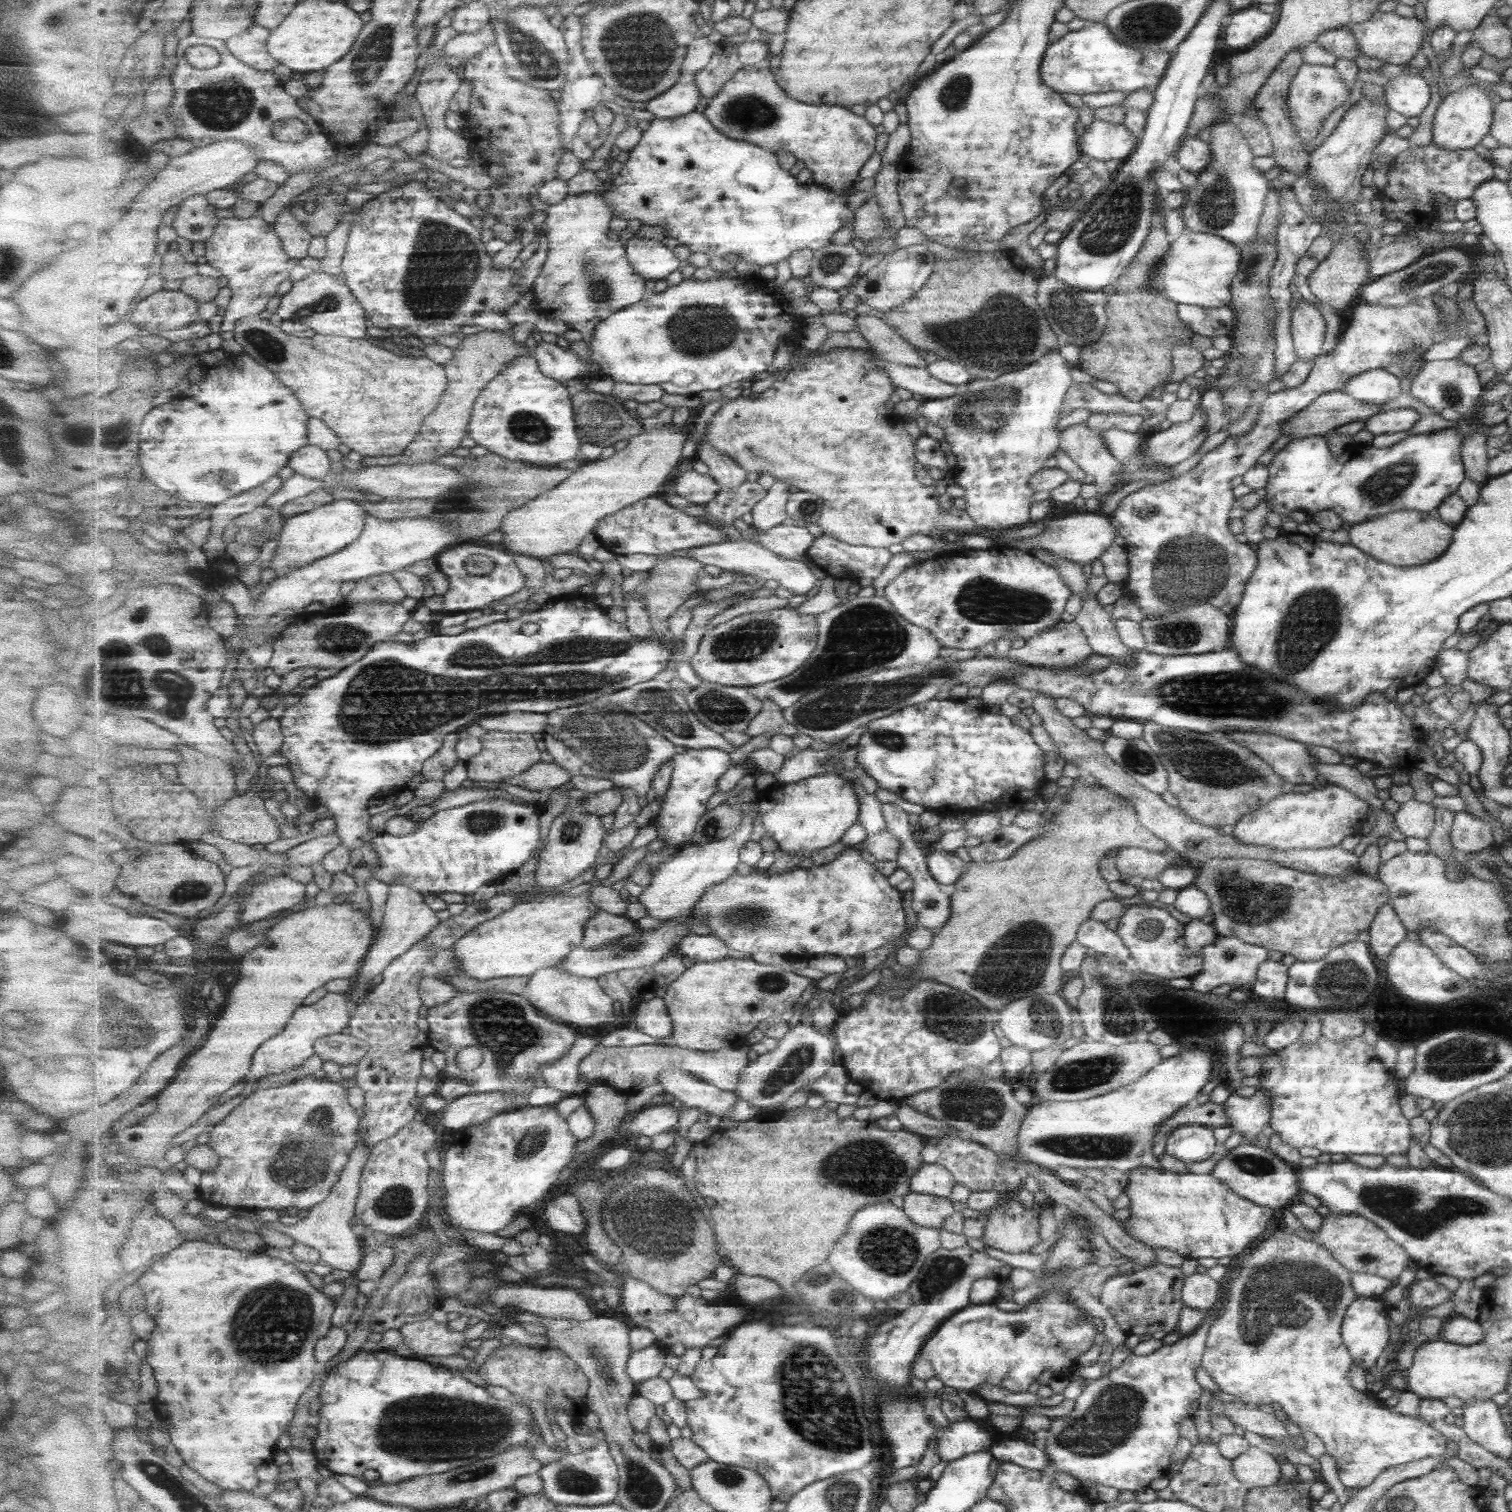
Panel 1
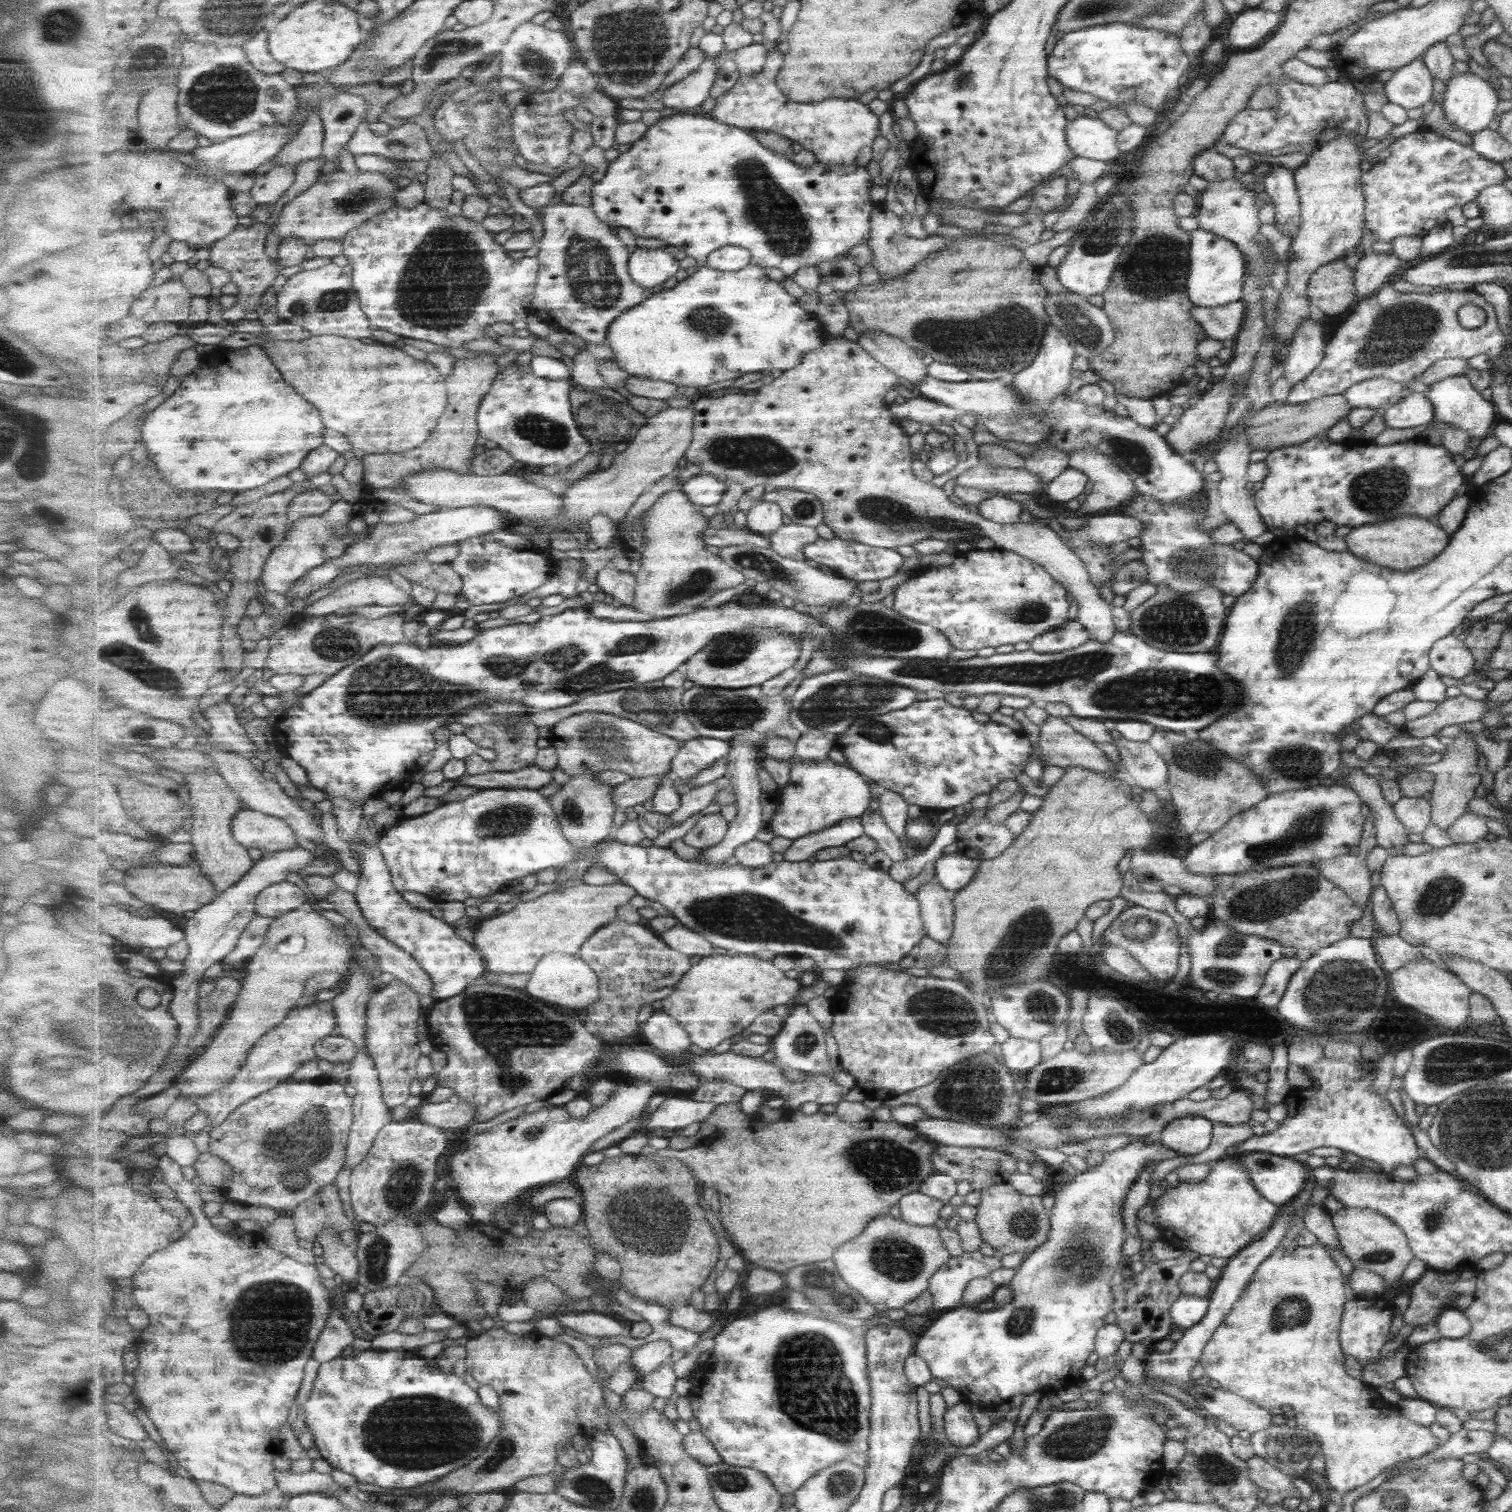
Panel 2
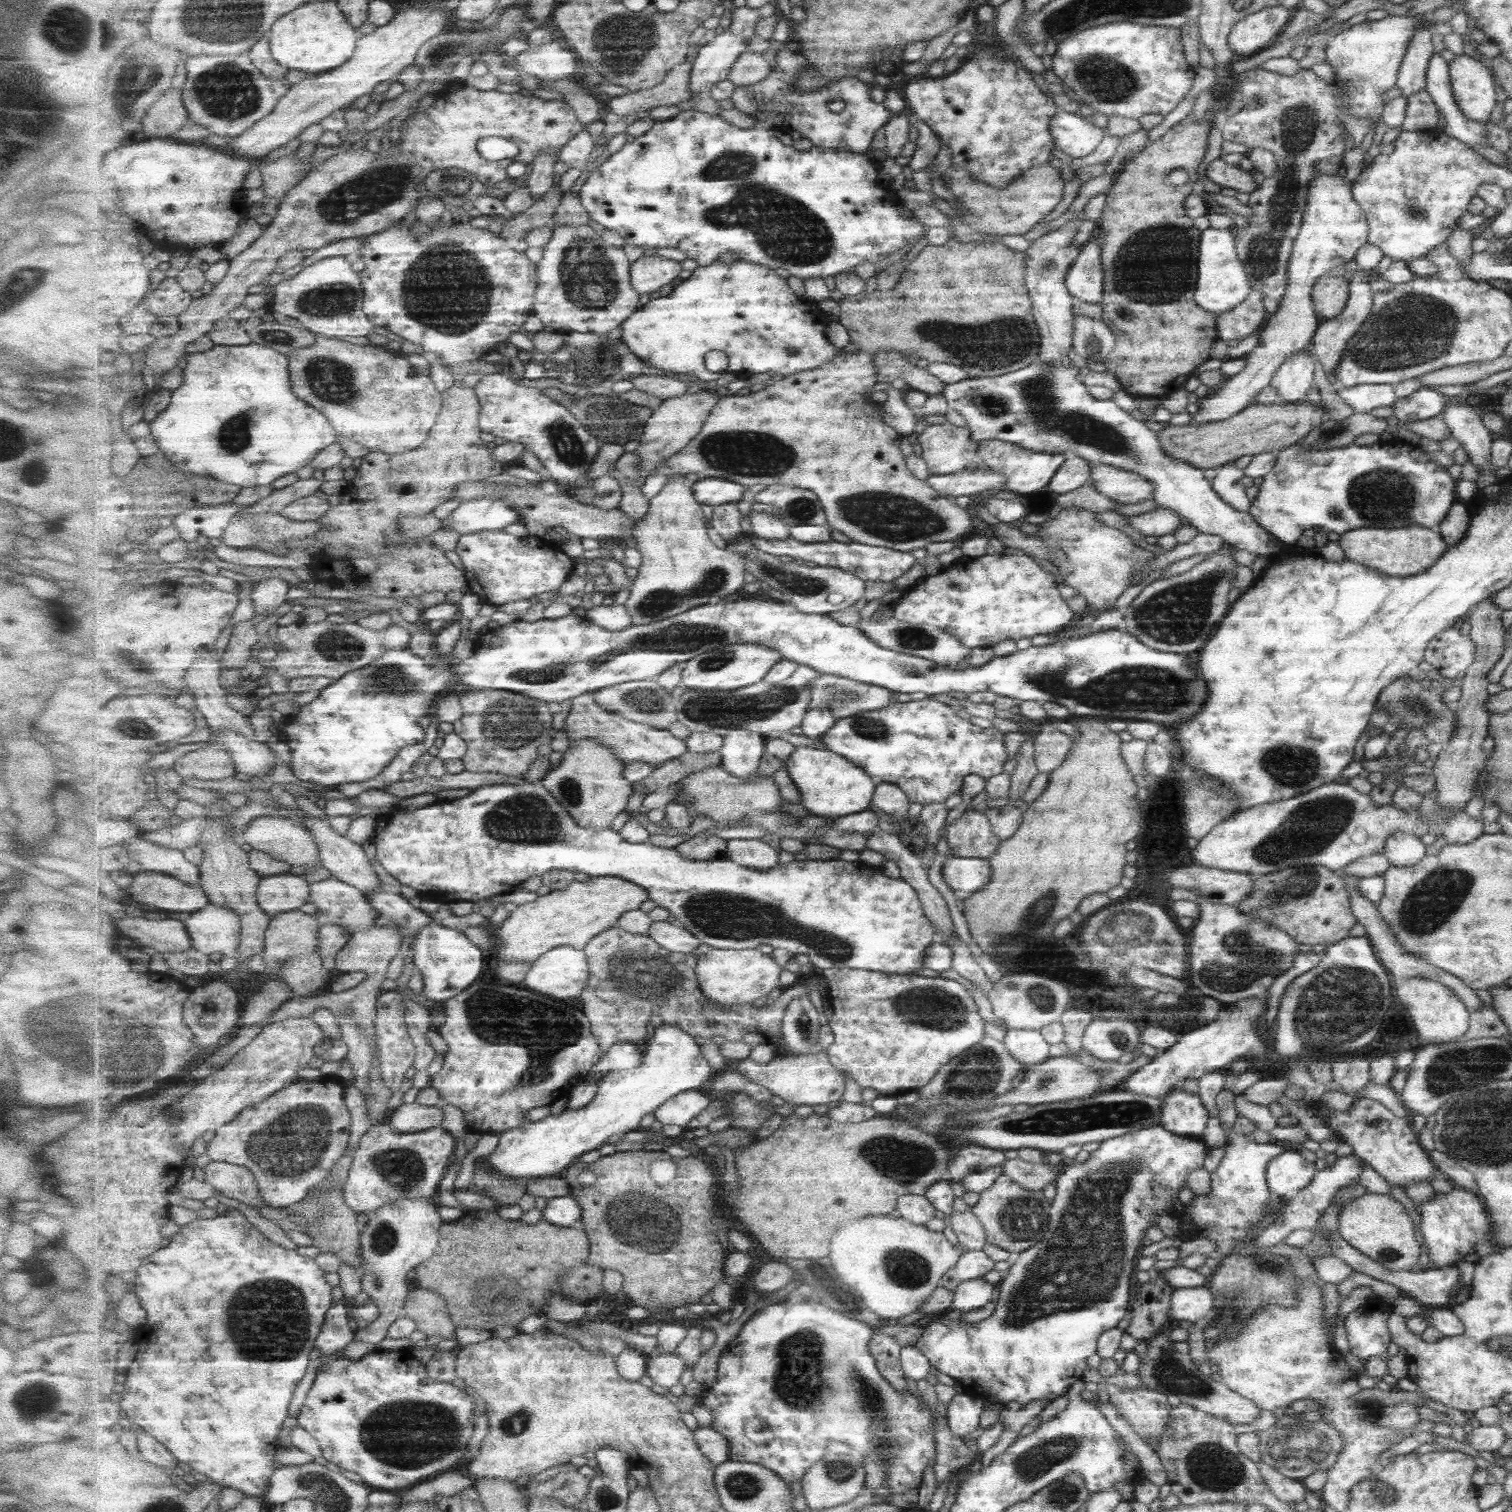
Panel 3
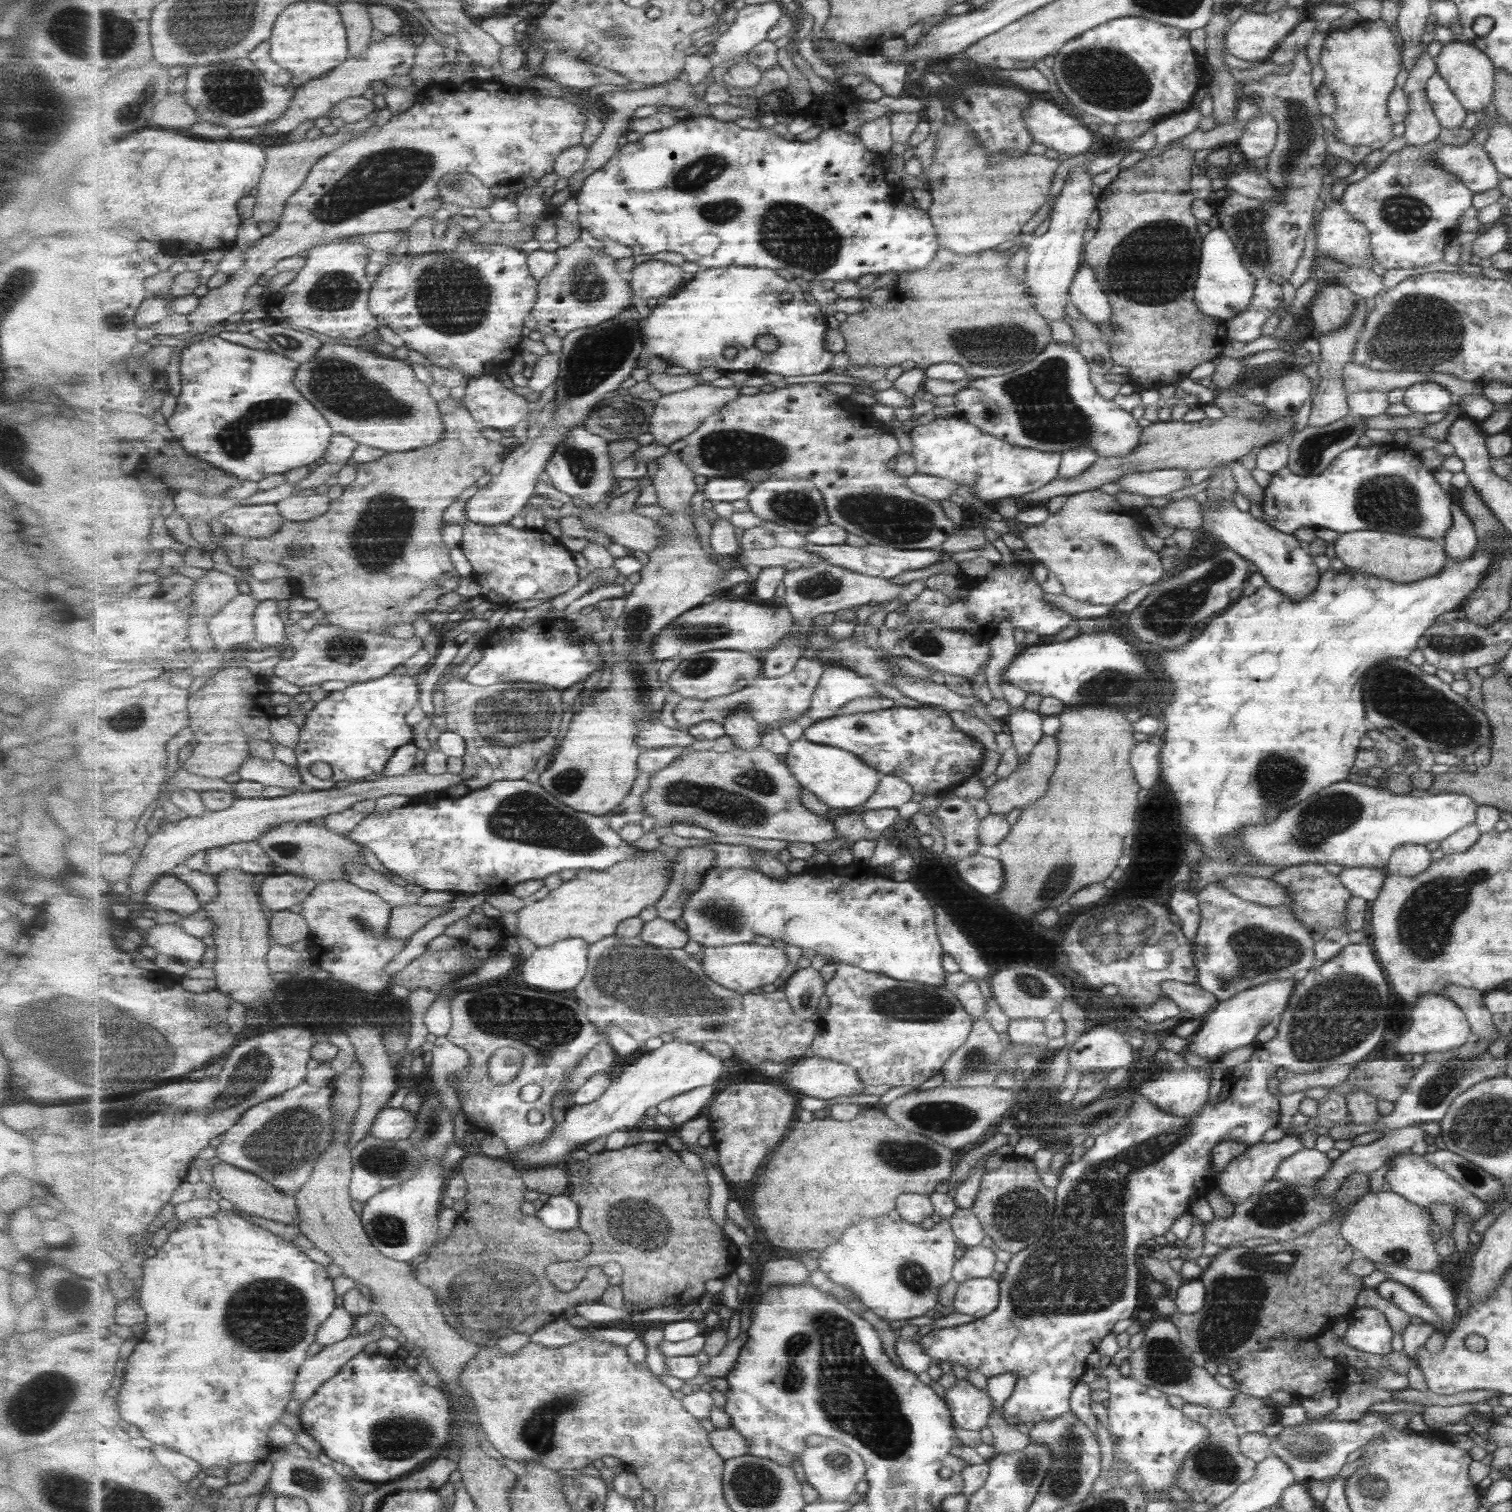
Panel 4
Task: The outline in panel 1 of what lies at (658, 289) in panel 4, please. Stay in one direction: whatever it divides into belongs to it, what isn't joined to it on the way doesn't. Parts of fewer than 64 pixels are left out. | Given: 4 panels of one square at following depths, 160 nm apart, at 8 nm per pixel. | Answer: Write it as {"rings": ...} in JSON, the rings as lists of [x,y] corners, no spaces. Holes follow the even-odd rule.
{"rings":[[[627,235],[623,242],[628,253],[629,263],[635,272],[647,280],[665,280],[675,270],[680,271],[684,261],[675,256],[674,250],[667,248],[662,241],[646,240]]]}

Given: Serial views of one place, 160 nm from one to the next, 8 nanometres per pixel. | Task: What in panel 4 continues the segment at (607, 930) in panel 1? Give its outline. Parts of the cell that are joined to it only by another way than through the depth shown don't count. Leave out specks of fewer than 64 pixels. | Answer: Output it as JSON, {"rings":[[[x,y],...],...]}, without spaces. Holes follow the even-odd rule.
{"rings":[[[614,933],[613,936],[590,944],[588,974],[574,990],[577,1000],[581,1000],[581,1008],[584,1009],[588,1019],[605,1037],[599,1045],[594,1046],[593,1050],[578,1062],[578,1065],[570,1072],[568,1079],[557,1091],[559,1097],[568,1094],[569,1099],[565,1101],[568,1107],[572,1105],[572,1096],[590,1077],[603,1071],[618,1068],[617,1054],[606,1037],[608,1028],[613,1025],[624,1028],[641,1045],[649,1038],[657,1038],[661,1034],[670,1034],[674,1039],[688,1041],[691,1044],[709,1041],[726,1042],[733,1047],[735,1059],[740,1066],[750,1069],[757,1069],[757,1066],[761,1066],[767,1060],[784,1065],[803,1060],[807,1056],[807,1051],[811,1050],[813,1041],[818,1037],[817,1032],[821,1029],[819,1022],[802,1019],[793,1010],[792,1004],[782,988],[771,993],[751,992],[747,994],[729,990],[707,976],[699,957],[694,957],[682,949],[652,946],[640,936],[627,939]]]}

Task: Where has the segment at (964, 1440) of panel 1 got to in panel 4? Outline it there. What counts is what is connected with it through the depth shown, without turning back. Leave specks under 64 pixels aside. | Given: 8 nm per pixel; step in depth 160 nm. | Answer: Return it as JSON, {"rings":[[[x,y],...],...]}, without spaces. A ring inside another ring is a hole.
{"rings":[[[963,1379],[957,1381],[957,1384],[946,1392],[945,1397],[957,1427],[979,1432],[988,1427],[990,1416],[995,1409],[986,1388],[976,1388],[967,1379]]]}

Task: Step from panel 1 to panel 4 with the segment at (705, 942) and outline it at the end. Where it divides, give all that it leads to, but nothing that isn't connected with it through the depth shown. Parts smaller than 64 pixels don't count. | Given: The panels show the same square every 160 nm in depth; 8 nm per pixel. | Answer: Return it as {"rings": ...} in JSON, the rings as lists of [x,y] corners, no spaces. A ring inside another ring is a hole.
{"rings":[[[658,916],[644,924],[640,937],[652,946],[669,949],[683,949],[691,939],[687,929],[683,930],[673,921]]]}

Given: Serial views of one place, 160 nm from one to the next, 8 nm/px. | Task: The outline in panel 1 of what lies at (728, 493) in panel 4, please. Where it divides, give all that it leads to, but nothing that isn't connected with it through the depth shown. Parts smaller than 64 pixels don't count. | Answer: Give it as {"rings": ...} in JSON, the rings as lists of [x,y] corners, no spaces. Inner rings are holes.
{"rings":[[[691,470],[681,473],[679,477],[672,480],[671,491],[693,504],[705,505],[719,494],[720,487],[720,484],[711,476]]]}

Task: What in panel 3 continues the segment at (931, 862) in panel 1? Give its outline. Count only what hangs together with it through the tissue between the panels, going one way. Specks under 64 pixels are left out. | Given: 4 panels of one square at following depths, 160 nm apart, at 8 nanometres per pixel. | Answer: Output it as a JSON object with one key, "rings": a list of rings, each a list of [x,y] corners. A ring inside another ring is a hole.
{"rings":[[[950,856],[944,863],[942,874],[946,884],[955,890],[957,898],[967,898],[989,884],[992,864],[990,859]]]}

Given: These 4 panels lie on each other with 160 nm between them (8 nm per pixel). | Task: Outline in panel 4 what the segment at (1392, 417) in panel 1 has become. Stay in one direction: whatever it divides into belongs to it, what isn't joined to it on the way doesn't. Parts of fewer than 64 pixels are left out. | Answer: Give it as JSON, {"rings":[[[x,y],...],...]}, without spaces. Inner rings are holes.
{"rings":[[[1431,381],[1415,383],[1404,390],[1402,403],[1413,413],[1443,412],[1453,404],[1452,394],[1440,384]]]}

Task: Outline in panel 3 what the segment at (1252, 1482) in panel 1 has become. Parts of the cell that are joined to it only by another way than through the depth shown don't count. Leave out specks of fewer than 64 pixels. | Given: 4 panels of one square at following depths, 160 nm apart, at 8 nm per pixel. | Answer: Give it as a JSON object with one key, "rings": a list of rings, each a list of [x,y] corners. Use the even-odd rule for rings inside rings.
{"rings":[[[1261,1461],[1256,1462],[1256,1467],[1260,1472],[1265,1486],[1277,1500],[1292,1506],[1296,1502],[1301,1502],[1301,1500],[1304,1499],[1306,1488],[1299,1480],[1296,1481],[1285,1478],[1284,1476],[1281,1476],[1279,1472],[1273,1470],[1270,1466],[1263,1464]]]}

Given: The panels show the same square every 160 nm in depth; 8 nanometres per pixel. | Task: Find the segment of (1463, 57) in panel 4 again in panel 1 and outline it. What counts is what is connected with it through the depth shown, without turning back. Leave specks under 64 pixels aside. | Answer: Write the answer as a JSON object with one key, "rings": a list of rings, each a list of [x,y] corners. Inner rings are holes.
{"rings":[[[1477,85],[1462,86],[1441,99],[1434,112],[1432,143],[1450,151],[1472,149],[1491,126],[1494,104],[1489,95]]]}

